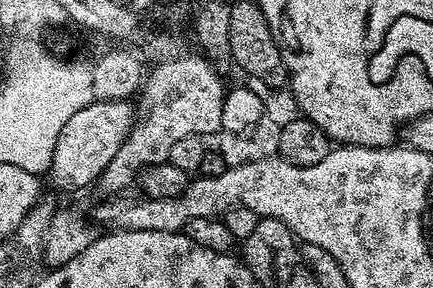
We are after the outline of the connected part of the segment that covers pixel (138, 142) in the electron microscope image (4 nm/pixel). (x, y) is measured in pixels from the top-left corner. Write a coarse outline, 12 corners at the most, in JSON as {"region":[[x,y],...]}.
{"region":[[195,53],[147,71],[98,186],[116,196],[191,134],[221,133],[226,85]]}

